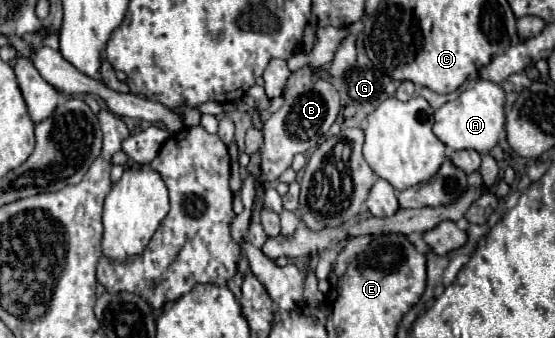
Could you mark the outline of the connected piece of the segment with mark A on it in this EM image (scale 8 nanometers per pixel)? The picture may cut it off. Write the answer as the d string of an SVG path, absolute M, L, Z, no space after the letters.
M479 79L471 89L465 89L455 101L449 101L435 111L433 133L441 143L445 143L455 151L475 149L481 155L489 153L497 145L497 139L505 127L503 103L505 103L505 93L501 85Z

